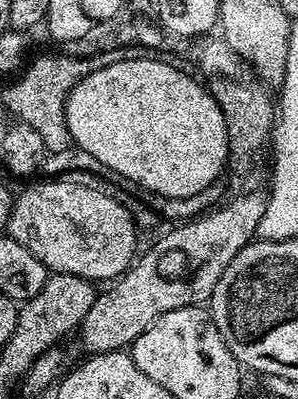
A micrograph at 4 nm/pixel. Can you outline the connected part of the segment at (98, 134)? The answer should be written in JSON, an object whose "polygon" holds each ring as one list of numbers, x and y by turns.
{"polygon":[[125,59,121,63,110,64,107,68,101,68,99,71,86,75,69,92,67,102,64,104,64,118,71,134,71,141,78,149,89,152,89,156,101,160,105,168,109,168,116,175,120,174,121,177,128,178,133,185,140,186,140,191,148,194,160,194,172,200,194,196,214,182,220,181,227,164,227,121,223,115,223,108,217,104,210,90,198,77,185,71,179,71,177,68,171,68,169,64,157,59]]}

